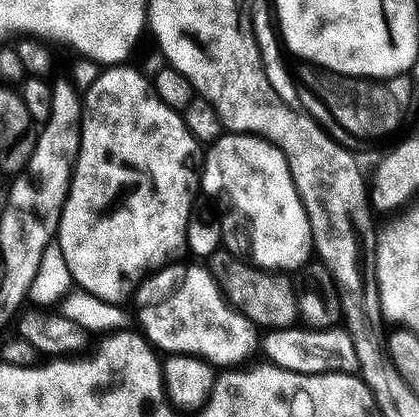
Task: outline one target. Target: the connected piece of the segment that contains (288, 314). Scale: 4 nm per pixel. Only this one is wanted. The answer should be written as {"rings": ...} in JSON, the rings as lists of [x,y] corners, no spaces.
{"rings":[[[216,249],[207,258],[207,268],[217,286],[221,288],[222,295],[229,300],[229,304],[238,309],[248,321],[253,322],[254,326],[265,331],[296,326],[299,321],[299,289],[295,281],[289,278],[292,276],[281,271],[262,269],[248,260],[240,261],[235,254],[228,253],[227,249]]]}

